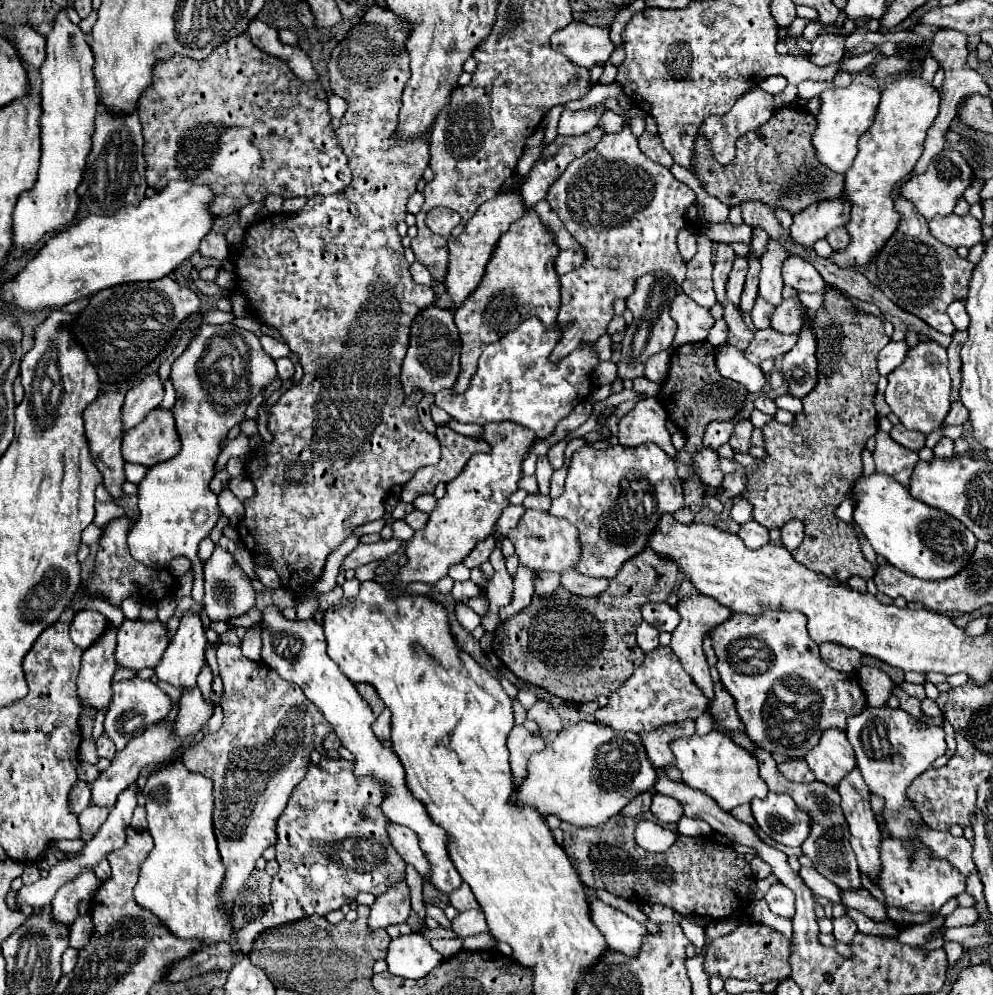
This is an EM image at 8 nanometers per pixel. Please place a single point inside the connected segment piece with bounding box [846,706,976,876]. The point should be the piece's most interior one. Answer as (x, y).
(892, 748)

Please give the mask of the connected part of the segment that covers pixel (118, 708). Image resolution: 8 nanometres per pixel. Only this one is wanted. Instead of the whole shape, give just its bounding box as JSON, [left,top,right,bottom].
[104,678,172,750]

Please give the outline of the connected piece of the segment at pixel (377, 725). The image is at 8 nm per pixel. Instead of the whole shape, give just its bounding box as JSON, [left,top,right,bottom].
[372,708,392,748]

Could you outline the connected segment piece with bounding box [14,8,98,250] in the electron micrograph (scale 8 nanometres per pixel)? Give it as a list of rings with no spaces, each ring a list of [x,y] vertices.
[[[66,8],[56,12],[54,26],[46,36],[46,60],[42,74],[42,156],[34,188],[22,194],[14,208],[14,246],[30,250],[48,230],[62,230],[74,218],[78,208],[76,186],[80,184],[90,138],[94,132],[94,116],[98,108],[96,76],[92,72],[94,54],[82,30],[70,22]]]

